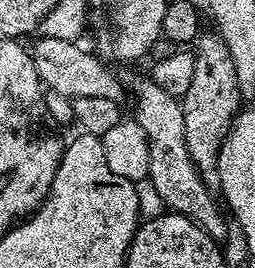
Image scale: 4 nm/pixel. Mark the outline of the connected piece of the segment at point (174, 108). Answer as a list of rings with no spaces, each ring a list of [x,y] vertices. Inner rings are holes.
[[[149,78],[138,80],[134,84],[133,119],[137,120],[148,140],[149,177],[152,186],[160,193],[163,205],[171,212],[178,212],[188,218],[196,226],[200,226],[216,242],[222,242],[226,236],[226,220],[228,216],[220,207],[219,201],[210,197],[207,181],[203,180],[192,157],[188,154],[184,140],[184,114],[179,97],[168,94],[168,90],[160,90],[156,82]]]

